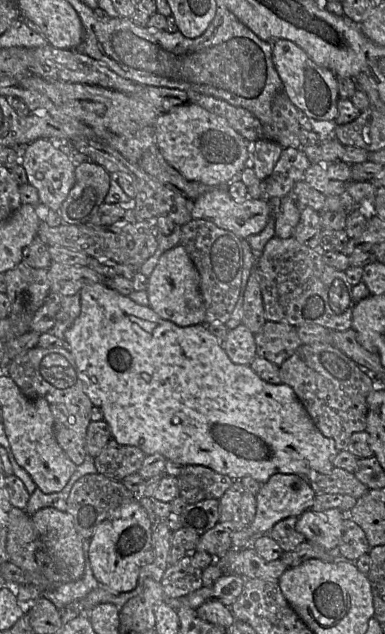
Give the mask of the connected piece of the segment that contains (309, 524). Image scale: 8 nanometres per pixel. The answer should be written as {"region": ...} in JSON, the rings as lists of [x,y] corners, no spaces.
{"region":[[[339,509],[322,512],[305,511],[296,523],[296,530],[302,533],[306,541],[317,544],[327,550],[338,547],[343,534],[345,513]]]}

